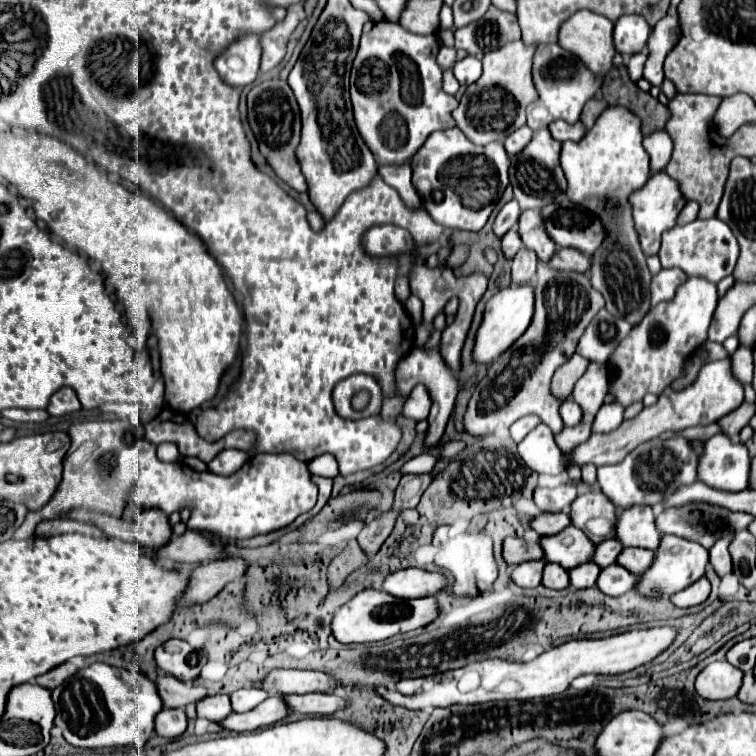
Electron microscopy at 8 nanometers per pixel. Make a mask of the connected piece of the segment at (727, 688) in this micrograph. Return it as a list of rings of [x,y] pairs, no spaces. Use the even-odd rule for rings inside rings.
[[[727,660],[709,664],[695,682],[695,688],[701,696],[709,700],[725,700],[733,698],[741,686],[743,672],[739,668],[733,668]]]

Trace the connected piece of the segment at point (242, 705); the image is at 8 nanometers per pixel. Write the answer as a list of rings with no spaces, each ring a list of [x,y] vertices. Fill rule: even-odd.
[[[241,688],[237,692],[231,694],[231,704],[233,704],[233,712],[249,712],[253,710],[257,704],[261,704],[269,694],[261,688]]]

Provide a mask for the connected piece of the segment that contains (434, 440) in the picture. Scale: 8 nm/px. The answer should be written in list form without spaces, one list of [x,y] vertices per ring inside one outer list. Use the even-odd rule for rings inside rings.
[[[439,346],[437,348],[431,348],[431,350],[425,350],[425,348],[417,348],[415,352],[409,352],[407,356],[403,356],[397,364],[397,388],[401,388],[401,392],[405,392],[405,398],[407,394],[410,394],[411,388],[414,388],[415,384],[425,384],[429,394],[431,394],[431,414],[429,414],[429,432],[427,432],[427,440],[425,444],[427,446],[433,446],[433,444],[439,444],[441,436],[443,436],[443,430],[445,430],[445,424],[451,416],[451,410],[453,410],[453,404],[455,404],[455,396],[459,392],[459,380],[457,376],[449,370],[449,366],[445,364],[441,352],[439,352]]]

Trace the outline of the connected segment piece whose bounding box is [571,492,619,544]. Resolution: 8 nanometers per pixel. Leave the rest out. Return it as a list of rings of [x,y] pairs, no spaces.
[[[589,492],[589,494],[583,494],[579,496],[573,504],[571,504],[571,522],[573,526],[581,528],[595,544],[603,542],[605,538],[603,536],[595,536],[587,530],[587,522],[593,520],[593,518],[605,518],[609,522],[617,522],[617,516],[619,516],[619,510],[617,506],[603,494],[603,492]]]

